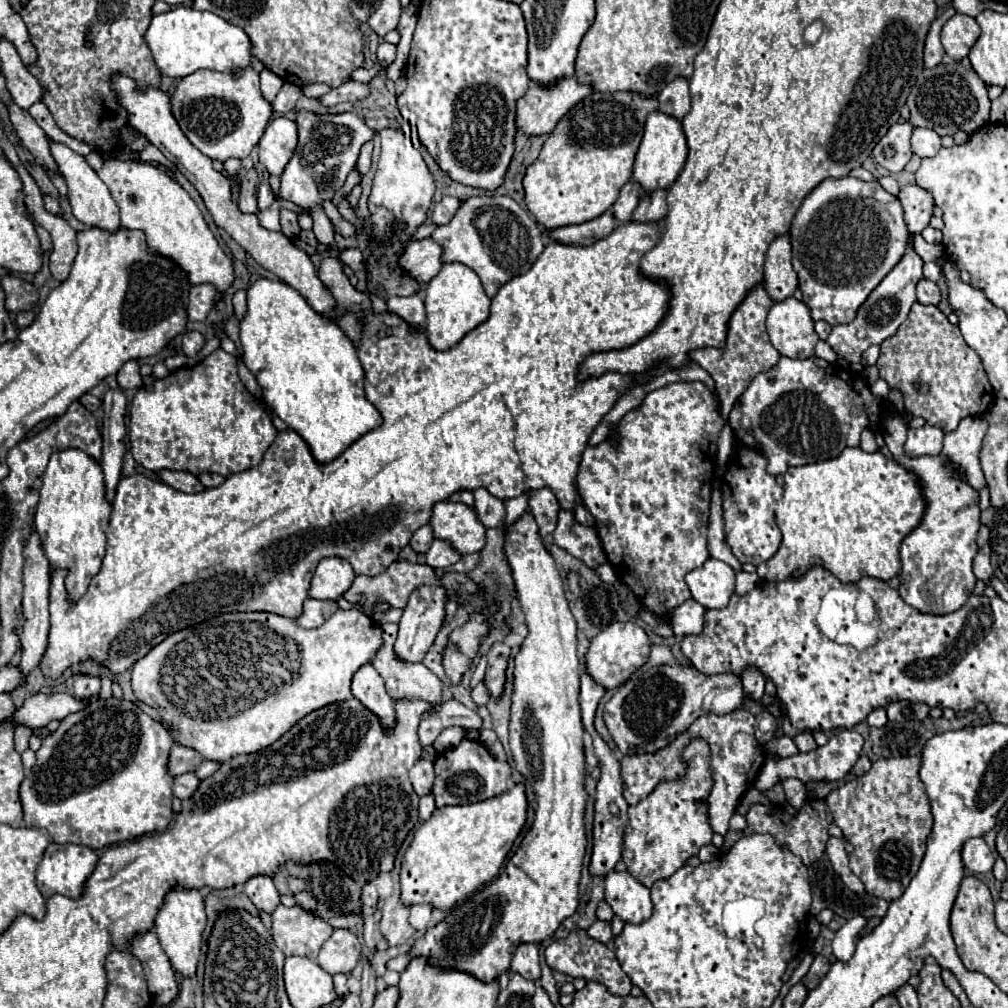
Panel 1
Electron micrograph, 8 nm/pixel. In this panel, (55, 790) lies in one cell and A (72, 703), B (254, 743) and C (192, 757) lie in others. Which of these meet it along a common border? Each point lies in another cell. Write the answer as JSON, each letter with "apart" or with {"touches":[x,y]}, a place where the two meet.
{"A":{"touches":[73,713]},"B":{"touches":[168,731]},"C":{"touches":[167,762]}}

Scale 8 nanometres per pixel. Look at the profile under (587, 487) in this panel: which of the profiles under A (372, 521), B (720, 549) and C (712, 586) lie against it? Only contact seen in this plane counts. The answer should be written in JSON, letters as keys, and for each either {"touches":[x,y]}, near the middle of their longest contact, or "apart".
{"A":{"touches":[578,468]},"B":{"touches":[707,524]},"C":{"touches":[690,571]}}

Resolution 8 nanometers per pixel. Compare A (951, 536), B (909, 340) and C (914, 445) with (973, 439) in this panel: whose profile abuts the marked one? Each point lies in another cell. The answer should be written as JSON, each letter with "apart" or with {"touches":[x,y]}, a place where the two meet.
{"A":{"touches":[960,471]},"B":{"touches":[963,419]},"C":{"touches":[942,443]}}

